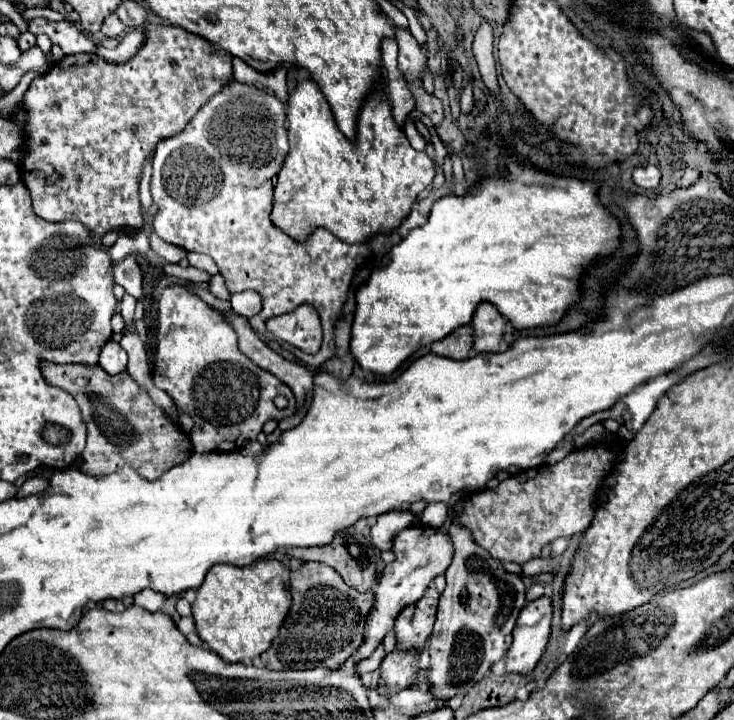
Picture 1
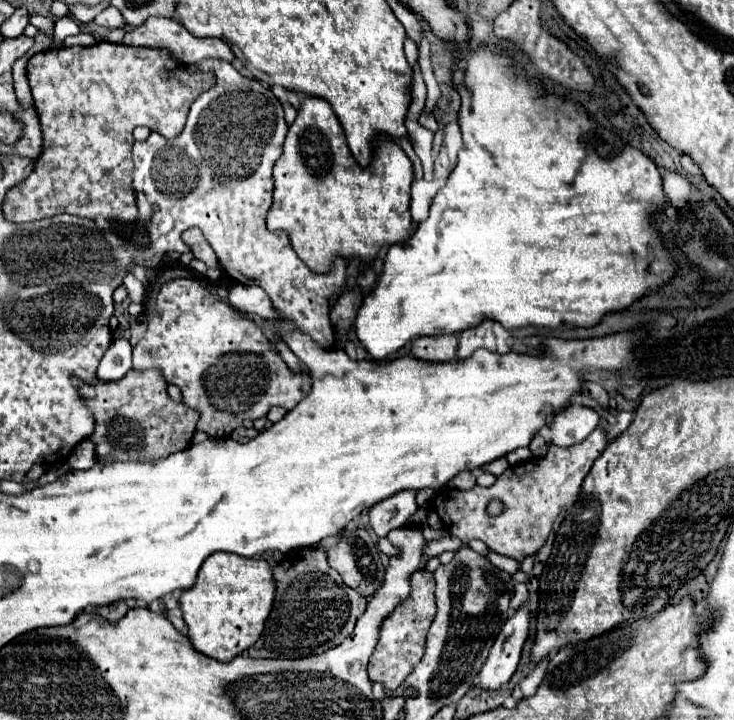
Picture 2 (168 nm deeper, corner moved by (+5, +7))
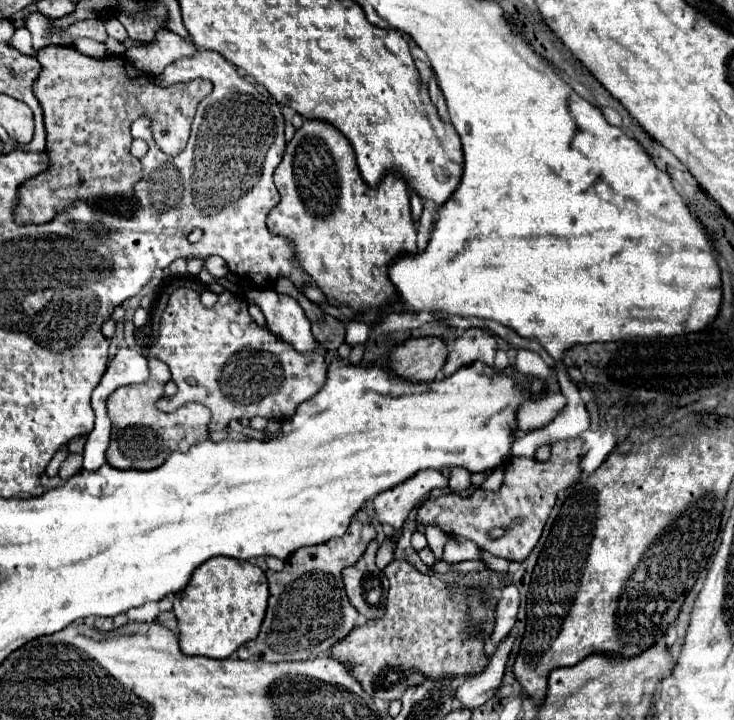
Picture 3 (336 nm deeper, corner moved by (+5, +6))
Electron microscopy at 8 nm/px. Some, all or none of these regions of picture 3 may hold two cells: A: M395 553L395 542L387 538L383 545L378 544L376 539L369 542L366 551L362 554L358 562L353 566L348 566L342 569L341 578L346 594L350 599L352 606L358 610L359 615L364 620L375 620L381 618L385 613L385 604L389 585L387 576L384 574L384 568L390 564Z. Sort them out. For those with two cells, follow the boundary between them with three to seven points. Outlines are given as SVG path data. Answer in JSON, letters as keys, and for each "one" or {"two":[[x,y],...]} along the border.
{"A":{"two":[[379,546],[375,554],[375,561],[383,570]]}}

